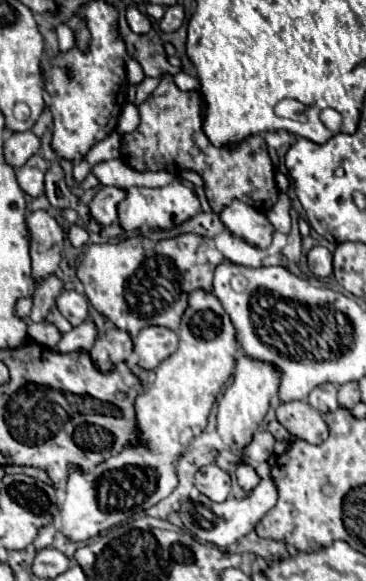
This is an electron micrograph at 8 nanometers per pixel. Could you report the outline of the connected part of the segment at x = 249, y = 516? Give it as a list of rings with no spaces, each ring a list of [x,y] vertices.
[[[261,479],[259,485],[245,497],[245,499],[227,499],[223,503],[215,503],[211,499],[207,499],[205,495],[199,495],[199,499],[193,503],[185,503],[179,511],[179,517],[183,521],[183,525],[195,535],[199,537],[201,541],[207,541],[207,543],[213,543],[221,549],[225,549],[227,545],[231,543],[237,543],[239,539],[243,539],[249,531],[255,529],[255,525],[261,521],[261,517],[271,509],[275,507],[277,503],[277,487],[273,483],[273,479]]]

